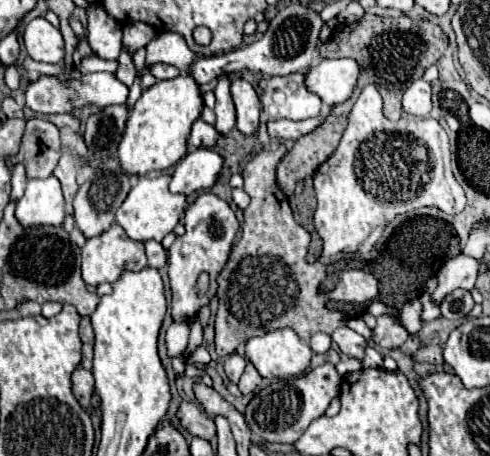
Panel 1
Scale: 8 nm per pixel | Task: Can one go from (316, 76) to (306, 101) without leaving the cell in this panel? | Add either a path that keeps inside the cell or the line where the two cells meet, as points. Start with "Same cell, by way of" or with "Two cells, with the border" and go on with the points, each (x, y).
Two cells, with the border (305, 73), (305, 84), (307, 85), (307, 88), (310, 89), (311, 92), (317, 94), (319, 98), (321, 98), (322, 103), (325, 105), (325, 108)

